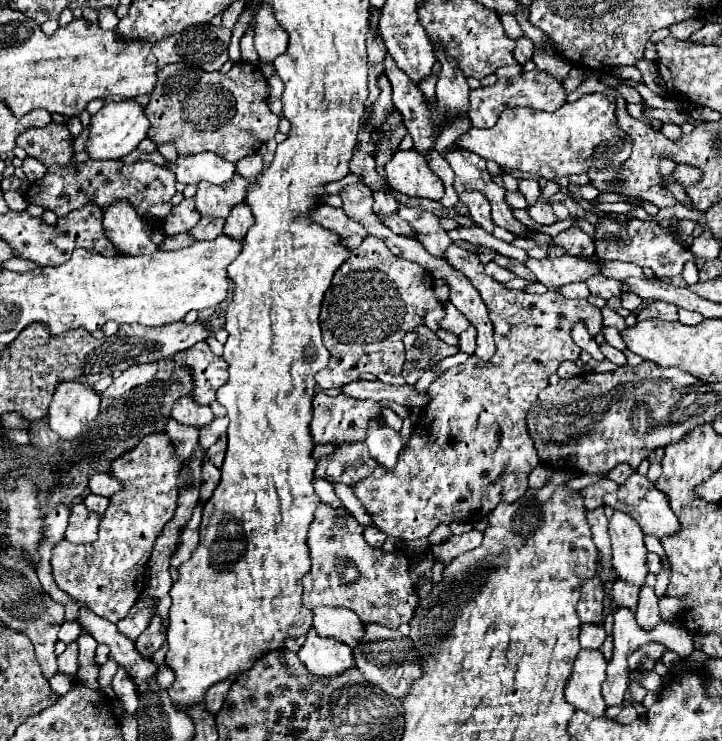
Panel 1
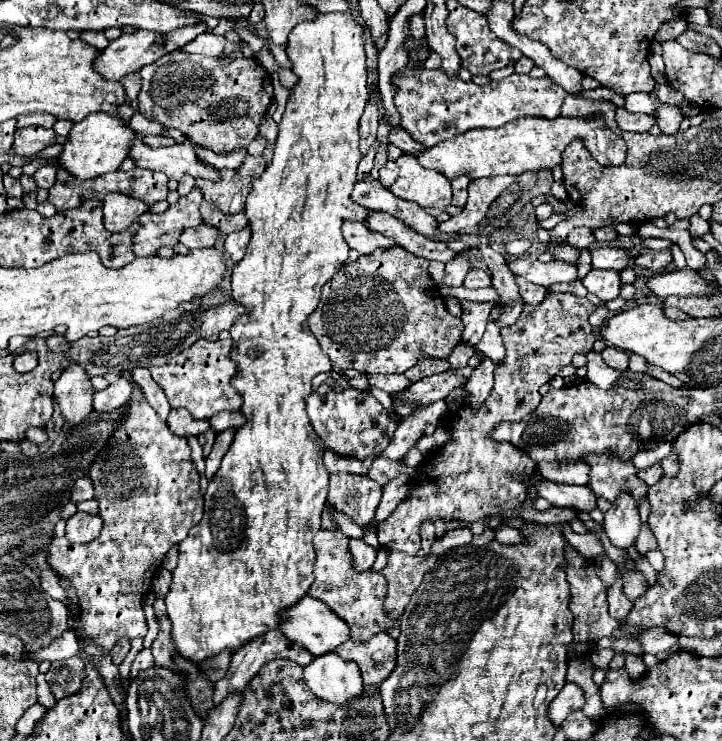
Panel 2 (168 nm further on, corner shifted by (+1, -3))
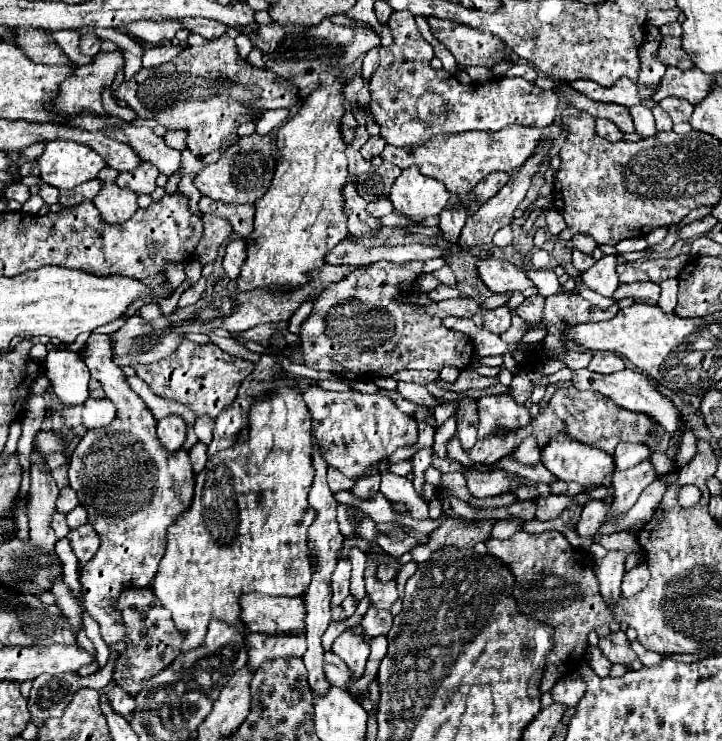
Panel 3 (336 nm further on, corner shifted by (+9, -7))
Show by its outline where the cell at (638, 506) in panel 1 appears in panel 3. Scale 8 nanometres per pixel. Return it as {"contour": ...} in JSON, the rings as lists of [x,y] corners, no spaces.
{"contour":[[[562,434],[550,438],[550,444],[540,450],[540,458],[558,480],[578,482],[582,486],[600,486],[604,476],[614,472],[610,454]]]}

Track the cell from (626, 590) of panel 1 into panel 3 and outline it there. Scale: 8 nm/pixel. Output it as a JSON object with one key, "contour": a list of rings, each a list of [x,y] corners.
{"contour":[[[640,564],[632,570],[628,570],[624,574],[624,580],[622,580],[622,596],[624,598],[630,598],[630,596],[636,596],[640,590],[646,588],[650,580],[650,570],[646,564]]]}

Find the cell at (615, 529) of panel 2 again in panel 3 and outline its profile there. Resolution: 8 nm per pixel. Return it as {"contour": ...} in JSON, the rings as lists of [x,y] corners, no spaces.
{"contour":[[[650,458],[640,462],[640,464],[636,464],[630,470],[614,472],[614,480],[612,480],[614,502],[612,502],[612,508],[610,508],[608,516],[606,516],[606,520],[612,520],[618,514],[628,512],[638,502],[638,498],[644,492],[644,488],[650,486],[656,478],[658,478],[658,472],[654,470]]]}

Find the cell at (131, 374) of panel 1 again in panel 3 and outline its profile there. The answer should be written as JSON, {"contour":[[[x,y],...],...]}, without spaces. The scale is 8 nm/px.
{"contour":[[[88,398],[84,402],[84,410],[82,410],[82,424],[86,430],[94,430],[94,428],[102,428],[108,426],[116,416],[116,408],[108,398],[96,400],[96,398]]]}

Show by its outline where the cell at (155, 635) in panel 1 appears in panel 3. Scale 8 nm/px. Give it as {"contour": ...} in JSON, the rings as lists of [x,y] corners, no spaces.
{"contour":[[[110,688],[106,696],[108,696],[112,710],[116,714],[122,714],[130,722],[130,716],[134,714],[134,700],[126,692],[122,692],[122,688]]]}

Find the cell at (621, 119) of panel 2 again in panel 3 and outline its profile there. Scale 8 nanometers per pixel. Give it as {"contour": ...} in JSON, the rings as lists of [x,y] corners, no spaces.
{"contour":[[[604,118],[596,120],[596,134],[604,140],[610,140],[610,142],[618,142],[624,138],[624,134],[618,130],[618,126],[610,120],[604,120]]]}

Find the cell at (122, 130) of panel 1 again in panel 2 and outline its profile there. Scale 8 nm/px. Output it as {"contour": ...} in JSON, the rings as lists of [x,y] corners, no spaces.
{"contour":[[[104,112],[90,114],[82,122],[76,122],[72,126],[70,140],[64,144],[60,162],[70,174],[74,174],[80,180],[90,180],[106,172],[116,172],[124,158],[128,158],[130,144],[134,144],[134,136],[136,132],[128,126],[126,120],[118,116],[106,116]]]}

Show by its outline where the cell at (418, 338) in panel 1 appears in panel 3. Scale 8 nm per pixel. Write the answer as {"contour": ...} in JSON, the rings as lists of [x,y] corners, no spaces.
{"contour":[[[402,370],[398,374],[392,376],[394,380],[402,380],[402,382],[416,382],[416,384],[428,384],[432,380],[438,378],[438,372],[430,372],[430,370]]]}

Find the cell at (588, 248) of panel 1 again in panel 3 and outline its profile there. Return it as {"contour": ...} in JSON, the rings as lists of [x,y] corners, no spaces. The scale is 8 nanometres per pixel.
{"contour":[[[578,234],[578,236],[574,236],[574,240],[570,242],[576,250],[580,250],[580,252],[584,252],[584,254],[592,254],[594,252],[594,248],[598,246],[590,236],[586,236],[586,234]]]}

